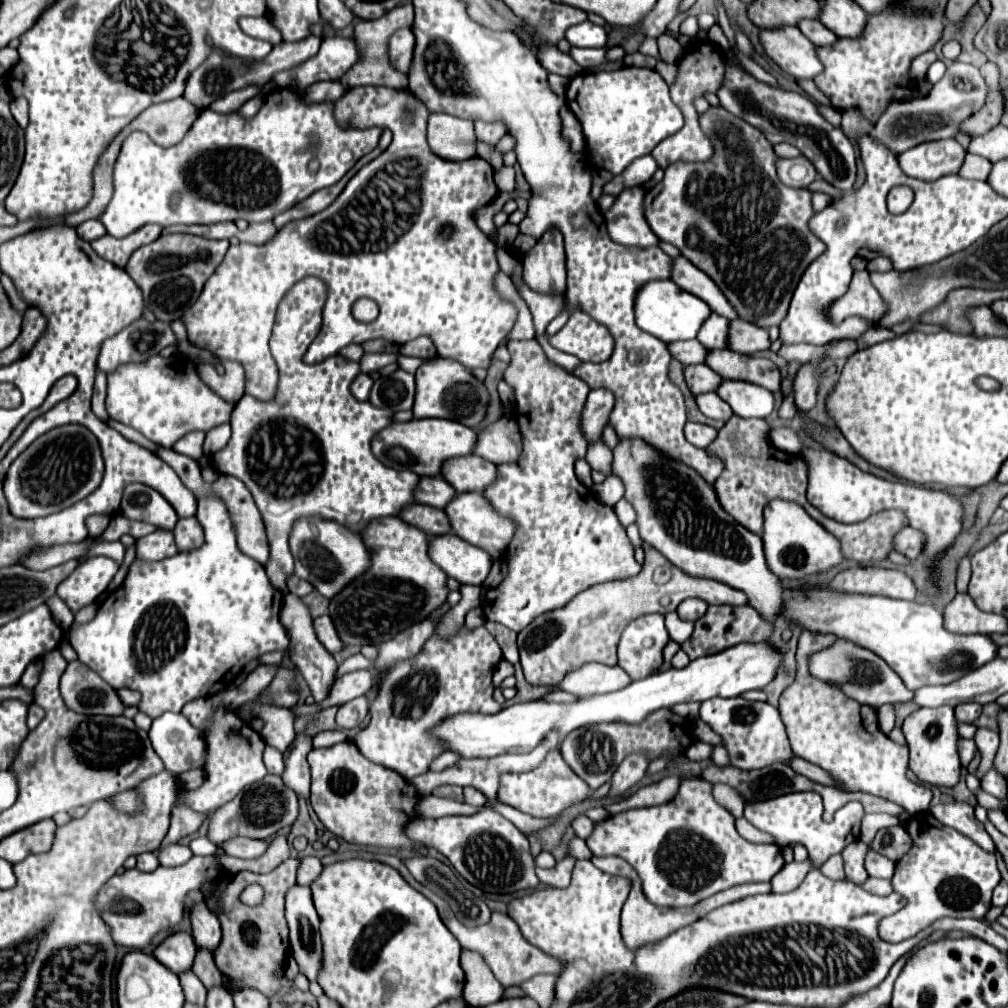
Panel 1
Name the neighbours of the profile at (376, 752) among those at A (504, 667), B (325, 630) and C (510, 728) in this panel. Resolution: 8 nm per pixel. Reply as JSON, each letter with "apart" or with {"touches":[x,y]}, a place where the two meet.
{"A":{"touches":[492,673]},"B":"apart","C":{"touches":[460,714]}}

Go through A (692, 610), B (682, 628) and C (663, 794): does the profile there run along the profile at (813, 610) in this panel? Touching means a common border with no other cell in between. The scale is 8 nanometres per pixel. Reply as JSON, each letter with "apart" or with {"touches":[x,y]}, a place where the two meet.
{"A":"apart","B":"apart","C":"apart"}

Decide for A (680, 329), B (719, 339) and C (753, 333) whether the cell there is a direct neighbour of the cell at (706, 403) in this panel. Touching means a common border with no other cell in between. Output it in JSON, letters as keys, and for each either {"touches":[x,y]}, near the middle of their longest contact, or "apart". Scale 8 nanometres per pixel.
{"A":"apart","B":"apart","C":"apart"}

